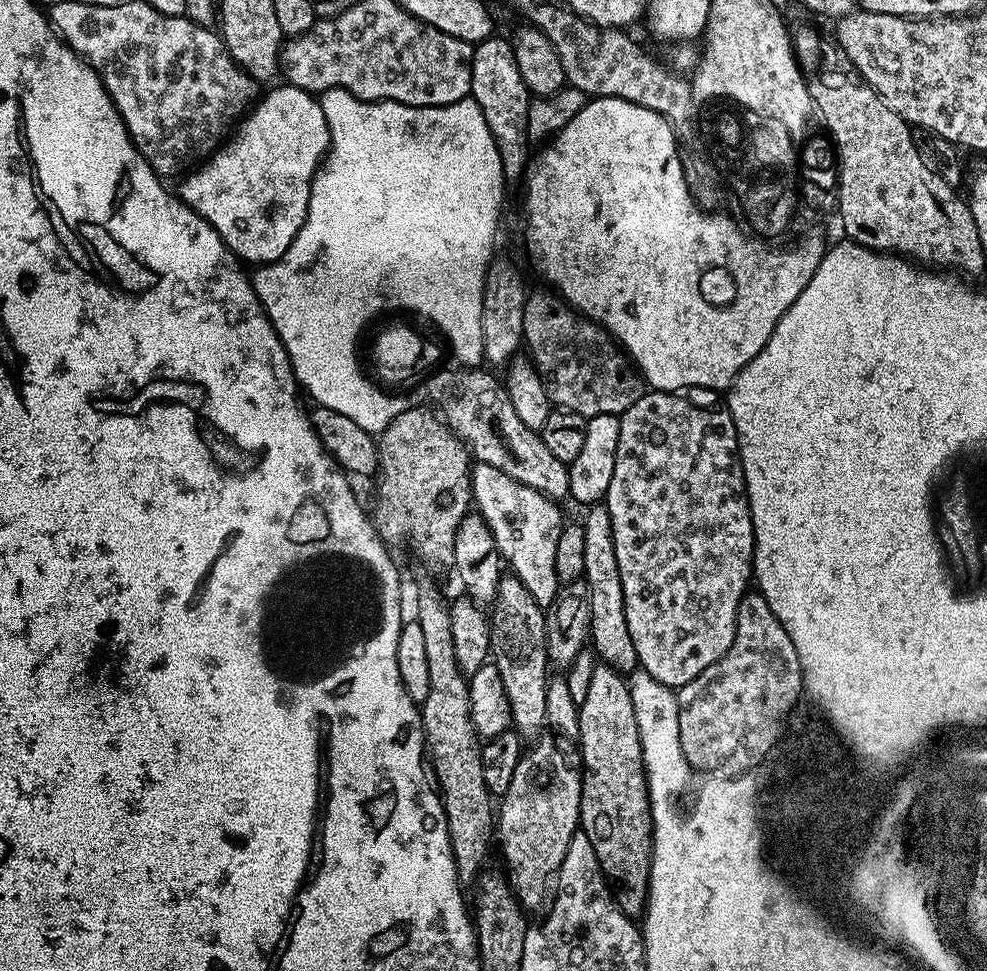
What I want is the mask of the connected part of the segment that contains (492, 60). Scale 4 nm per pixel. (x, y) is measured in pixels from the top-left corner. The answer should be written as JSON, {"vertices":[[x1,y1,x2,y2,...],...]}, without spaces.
{"vertices":[[493,34,472,49,471,99,478,102,486,118,486,126,494,134,502,158,505,181,519,181,530,163,530,141,528,138,528,105,530,93,518,74,518,62,514,58,511,43,500,34]]}

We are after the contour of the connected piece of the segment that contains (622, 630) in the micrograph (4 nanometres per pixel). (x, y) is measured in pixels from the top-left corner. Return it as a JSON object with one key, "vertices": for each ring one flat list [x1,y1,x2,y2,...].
{"vertices":[[603,503,593,504,582,519,584,529,583,559,584,585,590,594,590,648,603,663,615,668,621,674,628,674,637,667,638,661,634,650,634,638,630,638,630,626,626,626,626,610,622,594,622,580,618,574,618,560,614,558,614,542,610,514]]}

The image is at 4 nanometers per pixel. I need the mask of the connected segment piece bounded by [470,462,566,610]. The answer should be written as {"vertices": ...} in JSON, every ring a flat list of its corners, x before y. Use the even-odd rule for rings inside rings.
{"vertices":[[473,463,470,477,472,504,486,526,490,526,490,534,503,563,512,567,509,568,511,575,517,576,522,586,530,590,534,602,546,610,562,587,554,566,560,529,566,523,566,517,560,513,561,505,530,486,522,486,522,482,502,474,502,470,494,470,494,466]]}

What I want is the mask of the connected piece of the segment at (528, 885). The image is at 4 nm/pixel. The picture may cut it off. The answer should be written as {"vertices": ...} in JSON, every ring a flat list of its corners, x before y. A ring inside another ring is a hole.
{"vertices":[[544,734,535,741,532,749,525,751,521,755,517,768,514,769,514,778,510,782,510,790,498,804,498,844,500,840,500,852,504,855,503,871,508,877,508,884,512,888,512,893,516,895,516,901,520,903,521,908,529,913,547,909,552,903,553,896,556,895,556,879,558,870,562,866,562,858,566,858,566,850,570,846,570,838,579,829,580,826,580,799,582,798,582,761,577,745,571,739,565,738,559,734]]}

